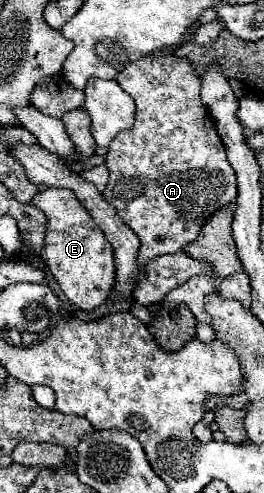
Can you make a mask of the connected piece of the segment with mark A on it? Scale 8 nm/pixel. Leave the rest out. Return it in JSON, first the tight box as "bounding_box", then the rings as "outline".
{"bounding_box":[102,53,236,281],"outline":[[[166,53],[146,55],[124,67],[116,81],[136,103],[136,123],[132,131],[120,133],[110,143],[110,151],[106,155],[110,177],[102,195],[106,203],[116,209],[116,215],[120,215],[120,219],[140,237],[142,247],[136,275],[136,281],[140,281],[144,278],[144,265],[150,259],[164,253],[184,251],[184,247],[200,235],[202,225],[214,211],[236,201],[236,175],[226,159],[218,131],[200,101],[200,79],[196,77],[190,61]]]}

